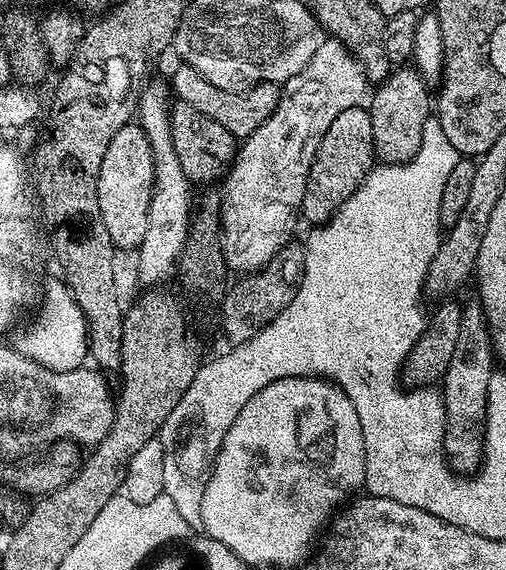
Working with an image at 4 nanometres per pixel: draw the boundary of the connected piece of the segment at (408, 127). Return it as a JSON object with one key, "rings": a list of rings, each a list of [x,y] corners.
{"rings":[[[413,66],[395,67],[375,88],[378,89],[375,92],[373,89],[368,100],[374,155],[387,164],[402,164],[405,160],[411,160],[420,150],[424,122],[432,116],[432,92],[426,89],[429,88],[427,81]]]}

